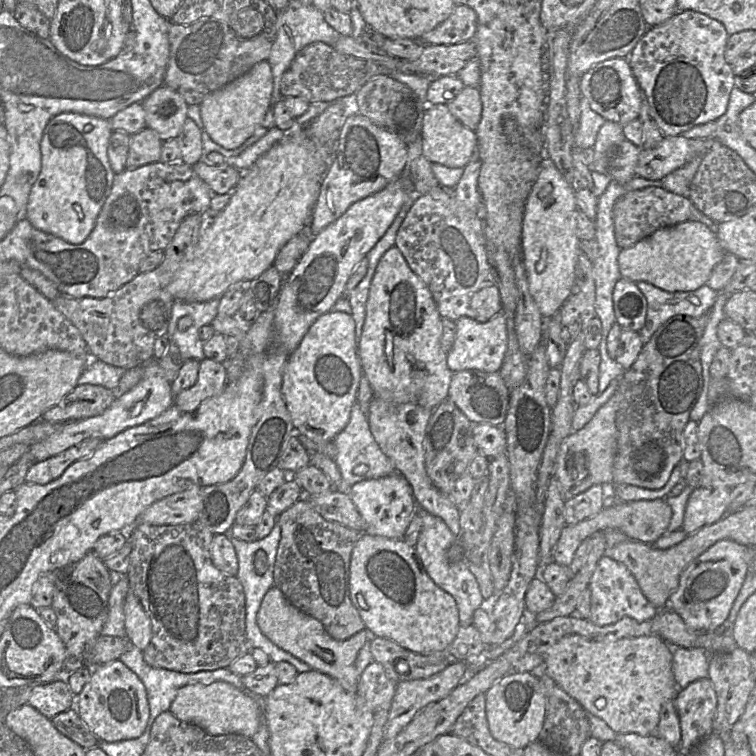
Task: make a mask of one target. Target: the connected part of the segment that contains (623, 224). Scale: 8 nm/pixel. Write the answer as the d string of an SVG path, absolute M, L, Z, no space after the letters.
M661 187L634 190L620 197L613 208L614 230L620 249L629 248L660 228L691 221L694 211L699 211L688 197L669 192Z

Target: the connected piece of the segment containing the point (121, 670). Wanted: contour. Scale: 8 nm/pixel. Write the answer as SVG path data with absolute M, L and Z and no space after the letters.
M120 659L96 665L91 678L76 696L77 712L99 741L117 742L138 738L149 720L149 704L145 687L138 676Z

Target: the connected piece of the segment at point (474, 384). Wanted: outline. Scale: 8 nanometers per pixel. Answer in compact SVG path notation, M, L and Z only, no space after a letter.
M462 370L451 376L448 399L474 424L502 426L508 411L510 391L499 372Z

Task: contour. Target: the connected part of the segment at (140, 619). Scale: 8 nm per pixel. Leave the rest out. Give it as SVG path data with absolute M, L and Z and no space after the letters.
M130 587L124 601L124 615L126 638L143 652L151 640L151 621Z

